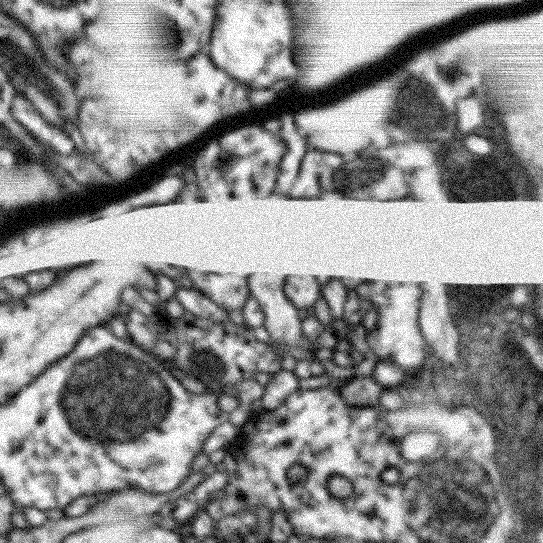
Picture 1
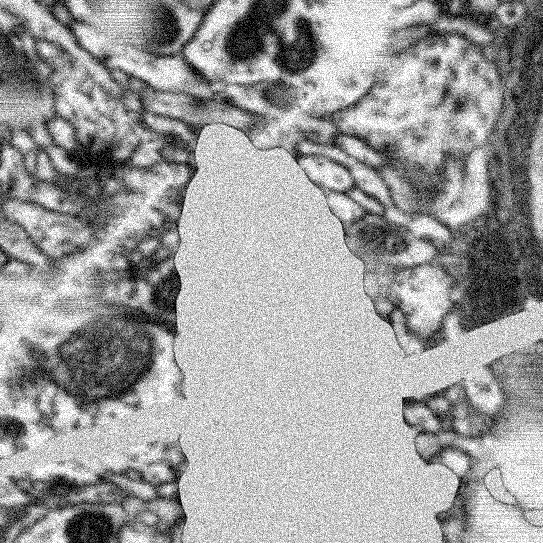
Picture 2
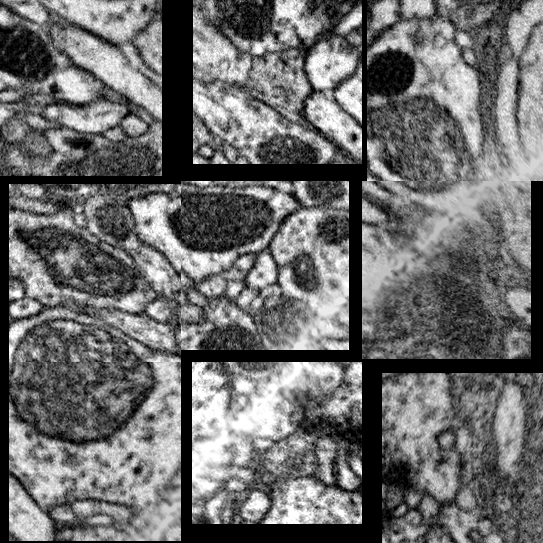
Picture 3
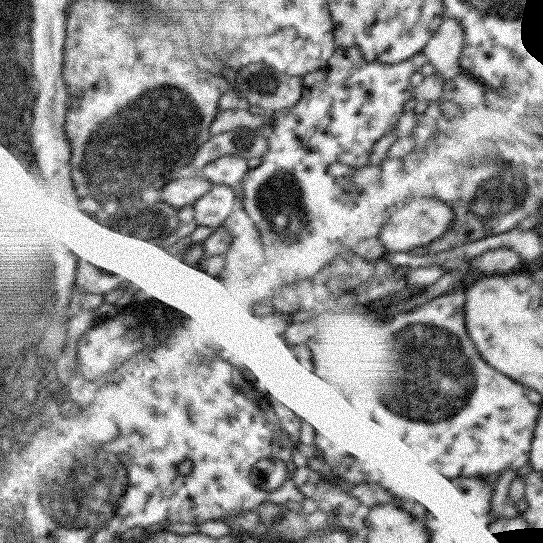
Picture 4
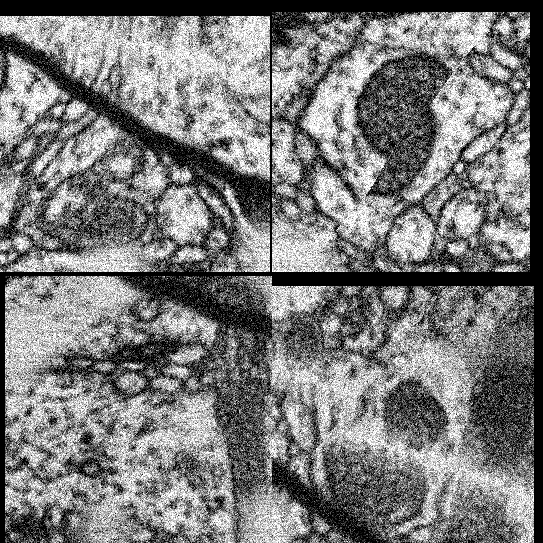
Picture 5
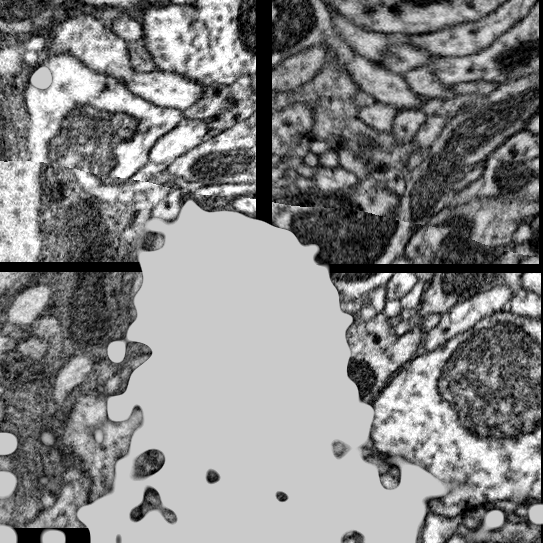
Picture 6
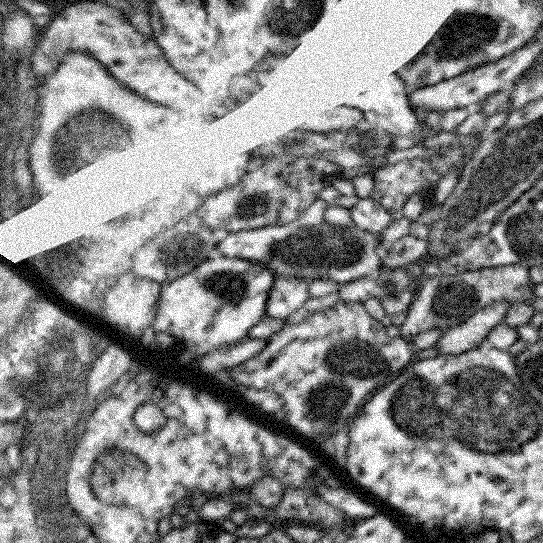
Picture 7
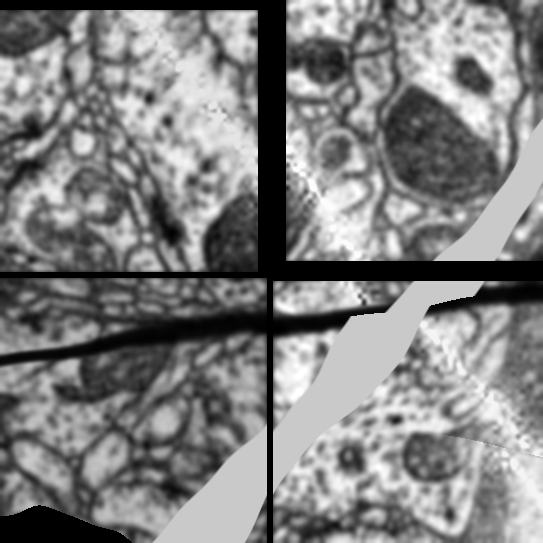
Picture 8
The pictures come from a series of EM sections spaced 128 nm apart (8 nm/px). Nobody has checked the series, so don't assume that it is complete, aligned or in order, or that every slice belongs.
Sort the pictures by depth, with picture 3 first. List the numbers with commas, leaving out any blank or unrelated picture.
3, 6, 7, 2, 1, 4, 8, 5

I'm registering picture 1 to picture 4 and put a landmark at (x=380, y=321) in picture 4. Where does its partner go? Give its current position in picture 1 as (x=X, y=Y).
(x=169, y=365)

